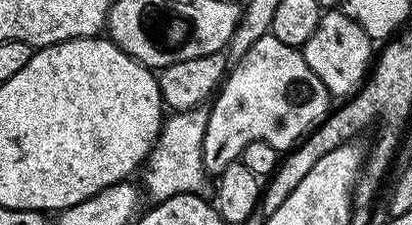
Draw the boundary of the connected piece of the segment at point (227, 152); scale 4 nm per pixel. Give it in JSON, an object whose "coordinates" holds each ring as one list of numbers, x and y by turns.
{"coordinates":[[271,32,265,34,262,40,258,40,258,44,254,44,254,48,250,48,250,52,246,52,246,56,239,58,235,65,229,69,223,86,220,87,218,93,215,95,214,101,211,103,210,109,208,110,206,136,204,137,204,167,208,170,209,175,218,176,232,162,237,161,240,153,246,148,246,144,250,144,254,140,263,140,266,144,276,147,276,149,281,152,295,147,313,127,324,121,330,110,328,102,330,103,330,95,326,84,322,84,322,80,318,80,318,76,314,76,314,72,310,72,310,64,306,64,303,53,295,46,282,44,282,40,278,40]]}

